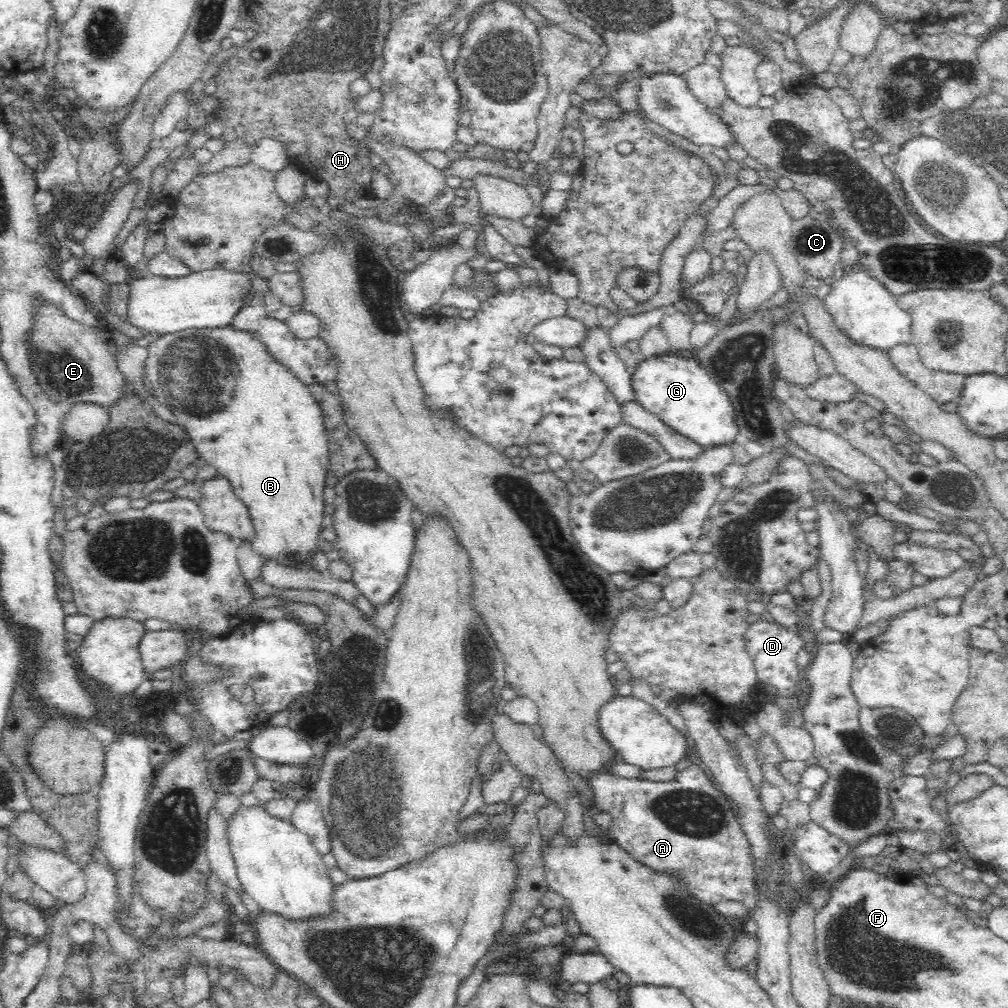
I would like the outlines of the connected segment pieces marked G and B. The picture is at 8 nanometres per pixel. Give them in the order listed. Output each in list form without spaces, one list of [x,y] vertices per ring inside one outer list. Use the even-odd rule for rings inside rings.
[[[670,353],[656,359],[641,360],[631,377],[637,402],[678,434],[706,449],[732,447],[743,441],[728,395],[690,354]]]
[[[231,327],[218,330],[200,330],[198,338],[186,338],[186,331],[165,334],[163,337],[151,339],[148,344],[148,356],[145,360],[145,372],[150,380],[151,387],[148,392],[156,397],[164,406],[168,406],[172,414],[176,416],[176,422],[185,431],[189,441],[194,445],[196,452],[204,463],[213,466],[218,471],[218,476],[226,478],[232,487],[232,491],[242,505],[248,509],[250,523],[254,527],[254,540],[251,542],[252,551],[262,558],[265,563],[276,563],[282,567],[297,569],[300,567],[313,567],[313,556],[320,553],[320,532],[322,532],[322,518],[324,518],[324,488],[328,469],[330,466],[329,440],[325,431],[325,420],[307,387],[294,379],[284,367],[274,363],[274,359],[266,353],[260,342],[253,340],[249,334],[236,332]]]

